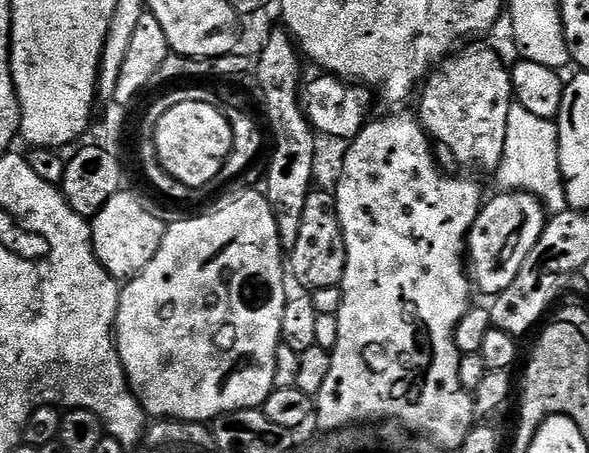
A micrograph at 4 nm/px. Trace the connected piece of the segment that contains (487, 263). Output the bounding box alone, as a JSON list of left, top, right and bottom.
[467,191,547,298]

